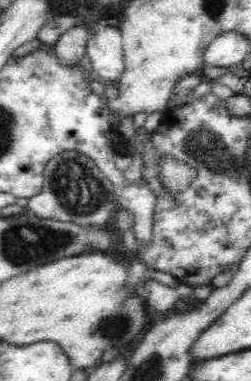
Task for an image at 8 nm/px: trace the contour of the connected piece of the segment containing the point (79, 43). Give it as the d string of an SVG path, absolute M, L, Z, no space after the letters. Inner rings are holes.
M75 25L63 33L53 45L59 62L65 66L79 64L86 55L87 41L90 39L88 25Z

